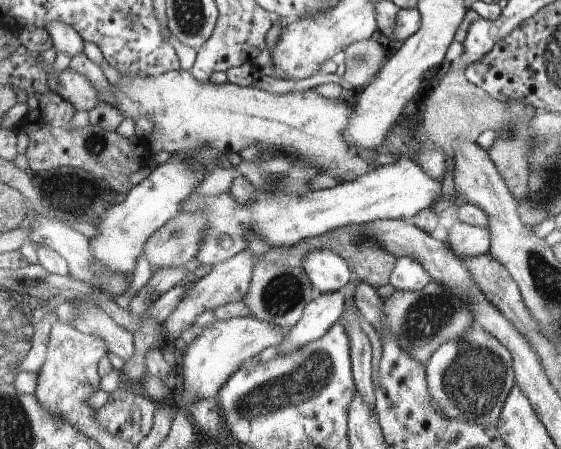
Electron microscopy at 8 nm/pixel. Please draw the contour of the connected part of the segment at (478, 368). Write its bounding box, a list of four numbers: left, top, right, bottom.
[427,328,516,424]

